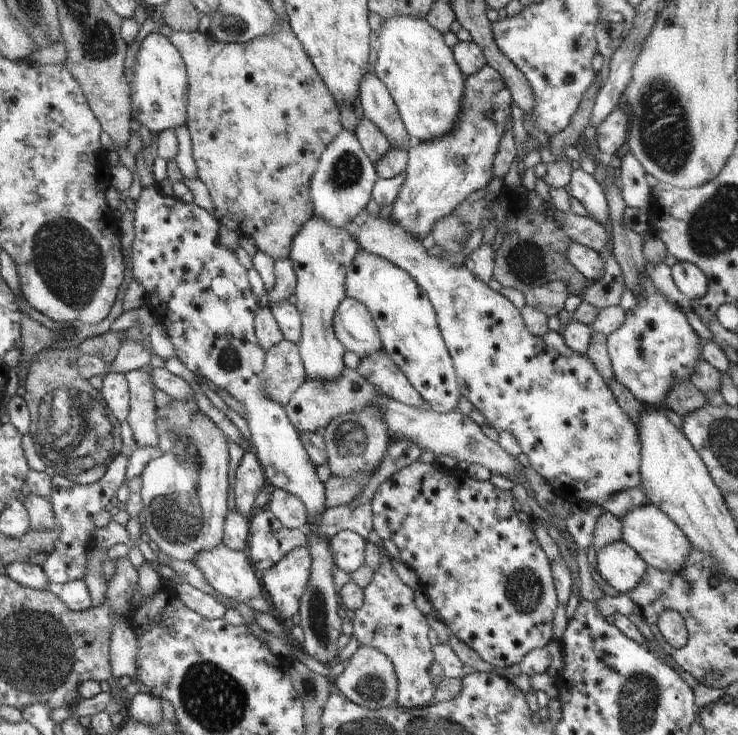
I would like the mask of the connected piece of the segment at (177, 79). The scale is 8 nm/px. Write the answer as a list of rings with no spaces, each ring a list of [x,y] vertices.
[[[154,32],[149,34],[142,42],[140,49],[138,50],[138,59],[136,60],[136,72],[134,74],[134,78],[131,80],[128,78],[128,81],[132,81],[131,84],[131,116],[136,116],[136,120],[142,124],[142,126],[146,126],[150,132],[161,133],[163,130],[166,129],[173,129],[180,128],[180,126],[187,126],[187,102],[189,99],[189,86],[188,86],[188,77],[187,77],[187,68],[183,58],[181,57],[180,51],[168,40],[168,37],[161,35],[158,32]]]

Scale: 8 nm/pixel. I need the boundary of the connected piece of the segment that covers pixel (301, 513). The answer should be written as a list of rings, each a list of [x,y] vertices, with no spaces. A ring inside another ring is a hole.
[[[275,489],[271,493],[266,510],[272,511],[272,514],[289,529],[301,529],[307,523],[306,505],[282,489]]]

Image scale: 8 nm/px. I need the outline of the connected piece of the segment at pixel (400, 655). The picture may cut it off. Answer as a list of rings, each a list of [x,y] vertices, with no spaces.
[[[381,553],[380,566],[374,571],[372,581],[363,590],[363,593],[365,596],[364,604],[355,612],[355,616],[351,620],[352,626],[354,626],[352,636],[360,642],[360,646],[366,645],[377,648],[394,665],[399,688],[396,702],[398,707],[402,706],[404,709],[413,709],[428,704],[434,698],[436,686],[432,683],[429,671],[430,663],[435,661],[435,656],[433,655],[427,635],[430,627],[426,620],[426,615],[414,605],[412,589],[402,583],[402,580],[392,567],[392,558],[387,553]]]

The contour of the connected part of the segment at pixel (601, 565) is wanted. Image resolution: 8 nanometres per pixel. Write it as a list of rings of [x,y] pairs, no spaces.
[[[620,540],[597,551],[596,568],[610,586],[627,593],[638,586],[648,566],[629,544]]]

